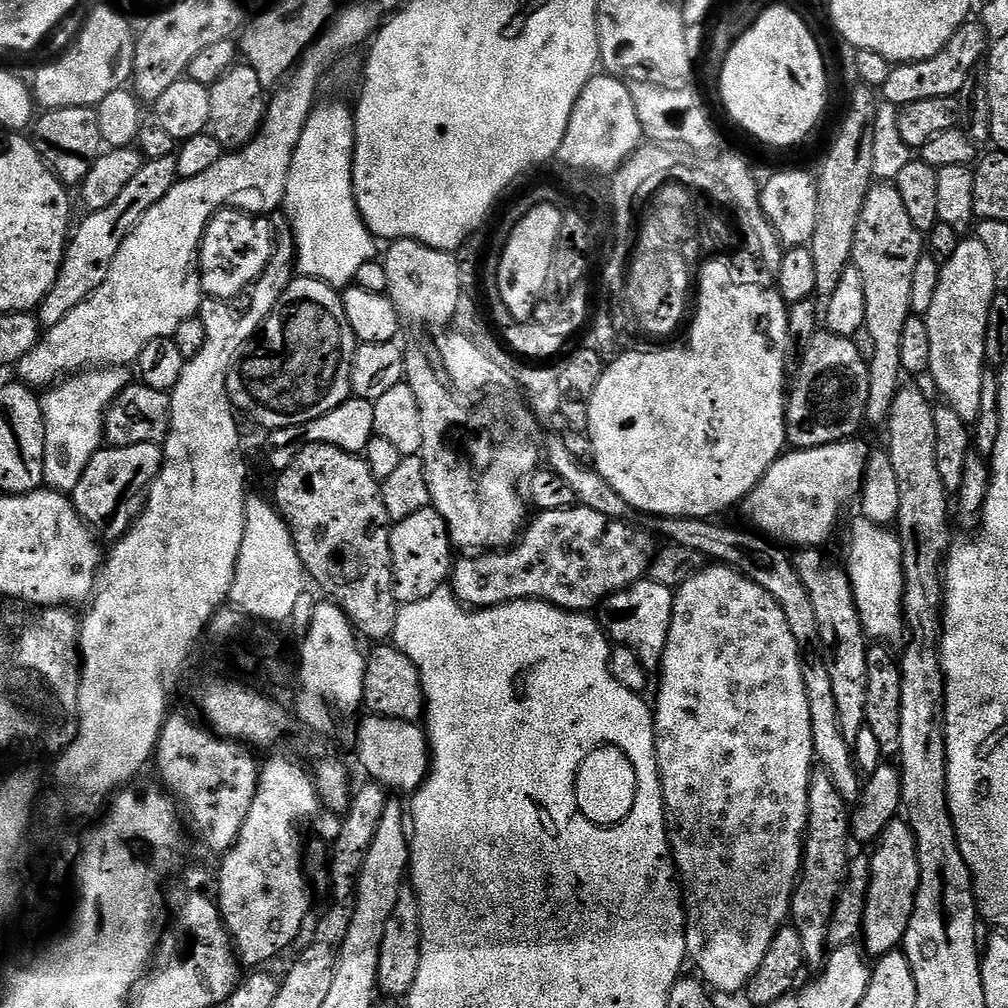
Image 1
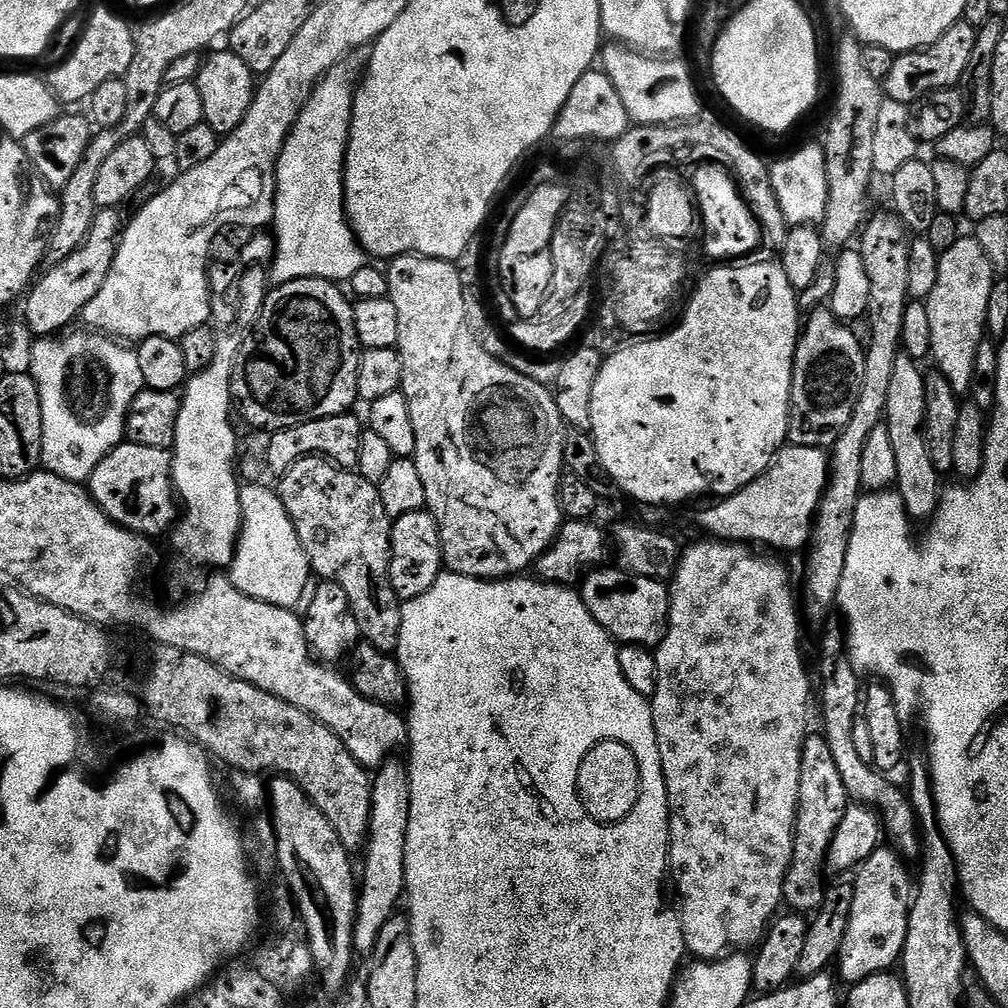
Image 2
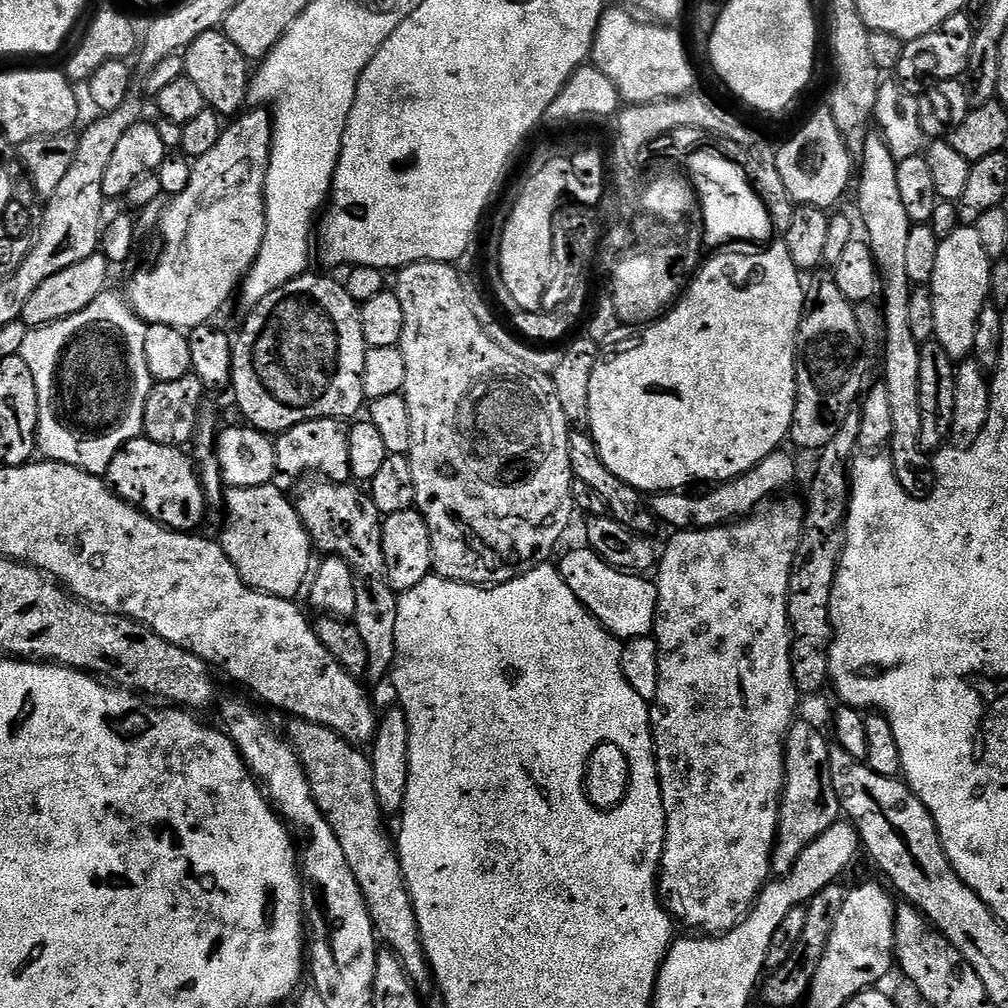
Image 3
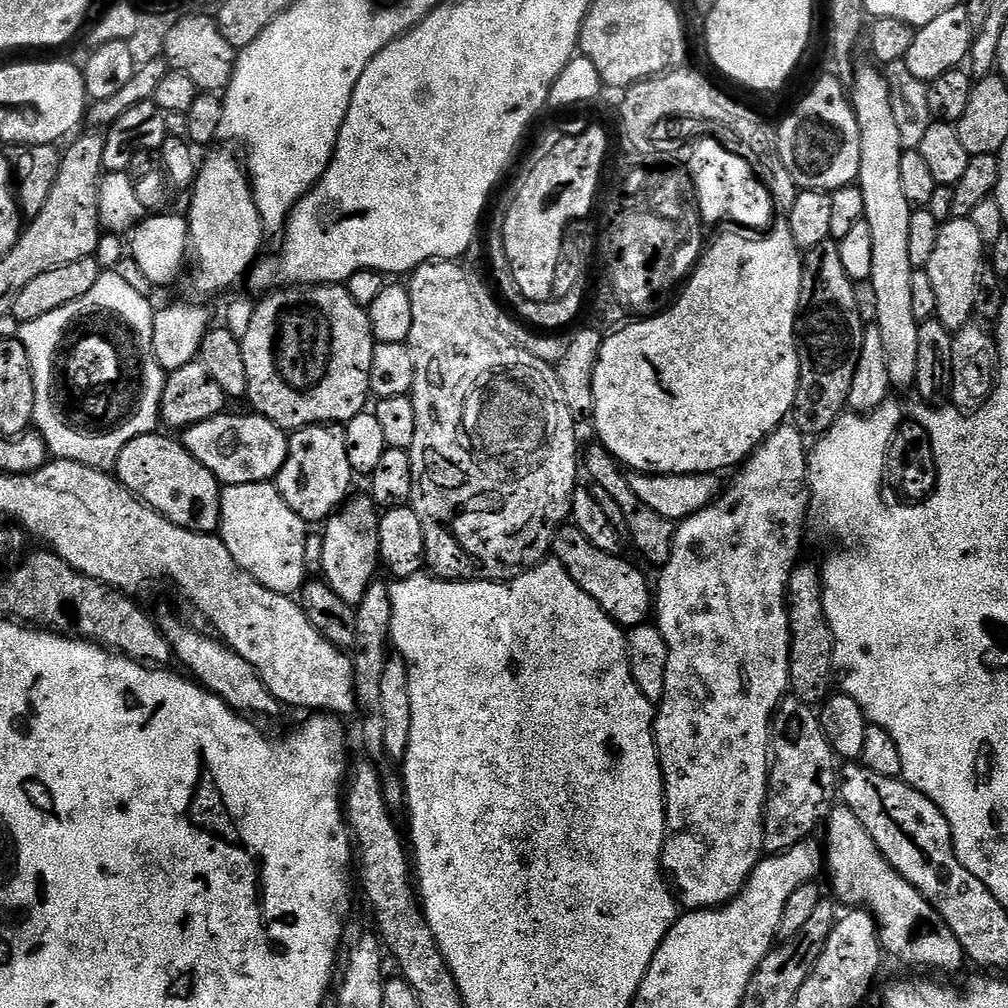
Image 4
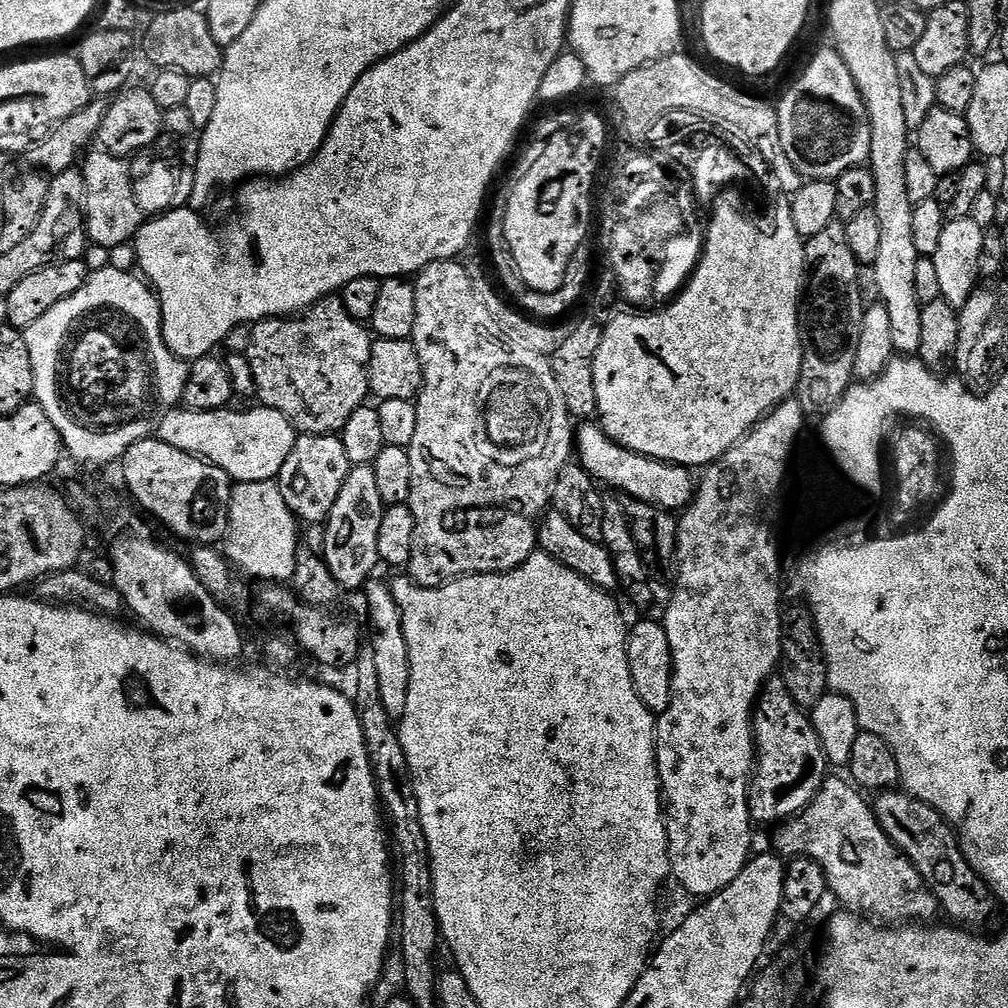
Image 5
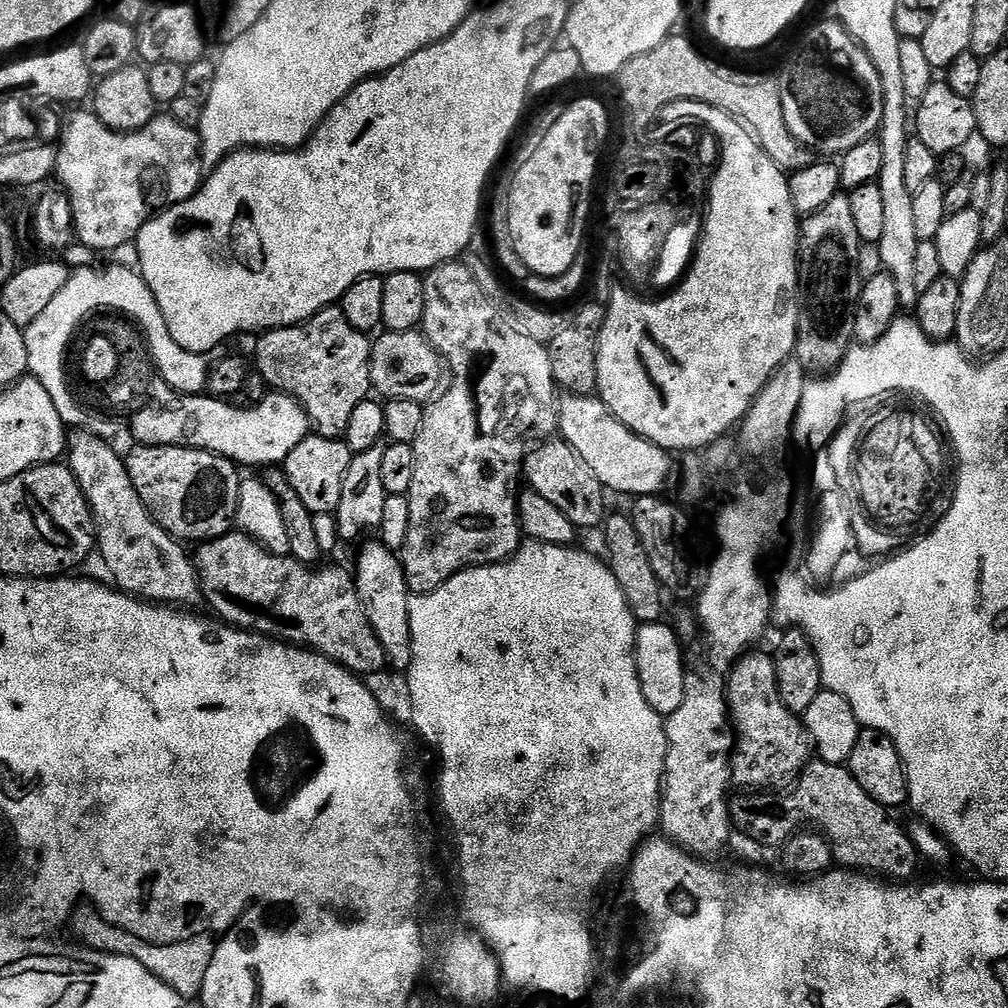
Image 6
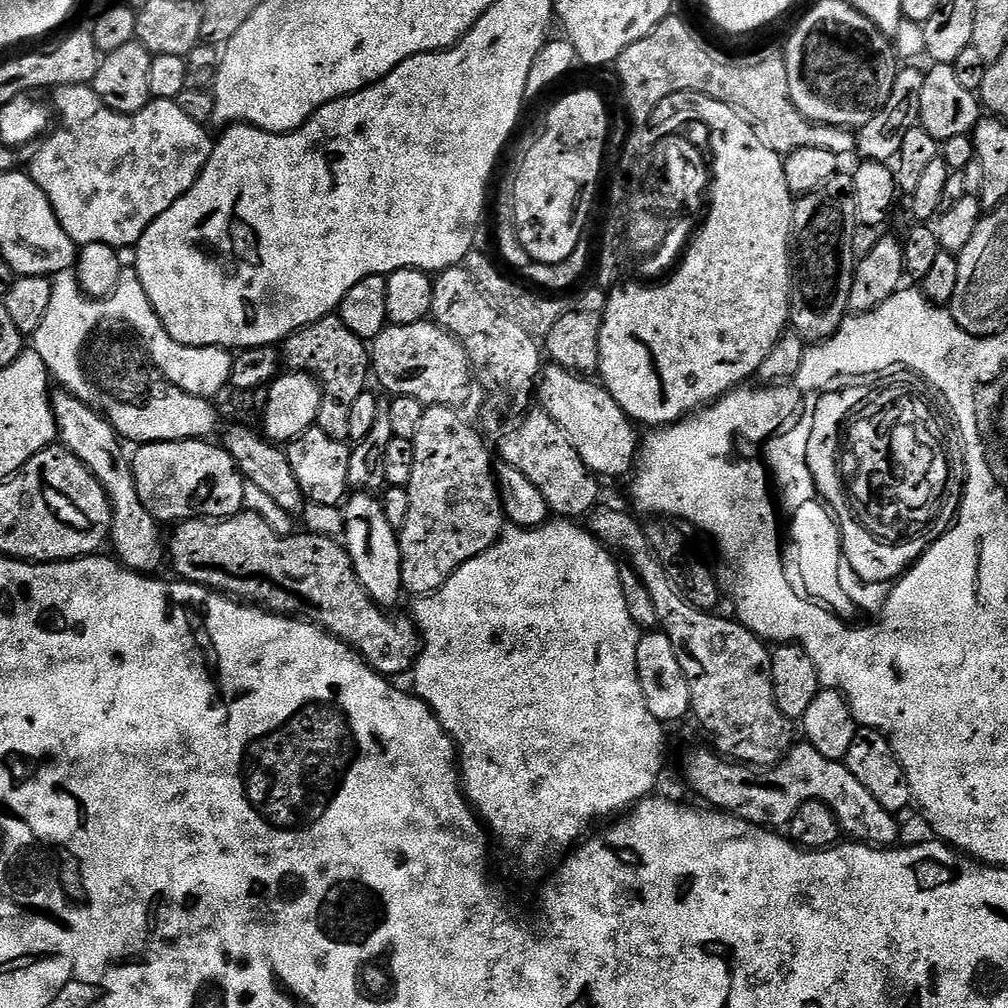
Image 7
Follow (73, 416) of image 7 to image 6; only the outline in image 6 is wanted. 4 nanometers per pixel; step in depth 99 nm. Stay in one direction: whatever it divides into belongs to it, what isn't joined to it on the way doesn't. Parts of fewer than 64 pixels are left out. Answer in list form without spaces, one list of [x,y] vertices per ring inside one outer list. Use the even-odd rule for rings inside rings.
[[[73,431],[66,440],[66,463],[92,508],[92,518],[96,522],[98,556],[100,552],[109,574],[112,575],[111,583],[119,591],[127,592],[129,596],[154,604],[196,606],[192,604],[201,603],[202,593],[193,557],[184,549],[187,547],[181,541],[170,535],[152,517],[150,510],[142,502],[142,498],[138,498],[138,490],[134,490],[134,482],[130,482],[125,457],[119,456],[111,447],[113,445],[109,441],[88,431]]]

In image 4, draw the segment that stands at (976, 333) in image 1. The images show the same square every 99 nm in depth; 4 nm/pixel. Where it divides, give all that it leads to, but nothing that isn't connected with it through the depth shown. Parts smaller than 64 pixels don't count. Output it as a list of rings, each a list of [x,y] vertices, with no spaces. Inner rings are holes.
[[[953,218],[940,225],[938,243],[930,257],[926,271],[938,298],[935,319],[955,334],[965,328],[974,316],[974,286],[980,265],[986,260],[986,245],[978,234],[971,218]]]

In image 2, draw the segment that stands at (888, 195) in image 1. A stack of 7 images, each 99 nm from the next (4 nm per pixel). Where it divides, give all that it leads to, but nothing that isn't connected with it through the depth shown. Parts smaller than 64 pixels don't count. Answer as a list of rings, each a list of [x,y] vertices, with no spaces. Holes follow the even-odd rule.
[[[888,212],[869,215],[858,236],[858,251],[862,254],[862,262],[866,262],[866,275],[870,278],[867,318],[873,331],[873,342],[864,353],[866,374],[862,378],[862,394],[858,394],[858,402],[854,402],[854,414],[850,414],[846,430],[838,434],[838,442],[834,442],[830,449],[828,485],[820,500],[820,509],[812,526],[812,538],[806,549],[808,557],[804,560],[802,616],[817,630],[823,629],[831,621],[828,619],[832,616],[832,608],[834,612],[838,604],[842,570],[846,570],[846,550],[850,550],[854,514],[862,495],[862,449],[866,447],[866,438],[870,438],[874,426],[885,421],[884,411],[894,375],[894,362],[902,355],[902,314],[906,314],[906,306],[910,303],[906,286],[906,277],[910,274],[910,232],[899,216]]]

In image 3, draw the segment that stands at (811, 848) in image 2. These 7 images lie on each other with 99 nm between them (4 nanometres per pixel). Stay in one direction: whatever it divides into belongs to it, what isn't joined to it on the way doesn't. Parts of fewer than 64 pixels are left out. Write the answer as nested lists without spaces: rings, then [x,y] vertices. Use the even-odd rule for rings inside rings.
[[[797,719],[784,740],[784,792],[780,795],[780,821],[772,847],[772,876],[790,874],[806,846],[830,830],[841,816],[834,778],[830,778],[830,740],[810,721]]]

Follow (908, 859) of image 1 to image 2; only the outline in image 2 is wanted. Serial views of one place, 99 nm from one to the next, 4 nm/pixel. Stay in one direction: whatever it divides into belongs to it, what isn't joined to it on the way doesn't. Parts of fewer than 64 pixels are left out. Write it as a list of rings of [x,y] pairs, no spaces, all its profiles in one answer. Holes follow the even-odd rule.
[[[881,846],[860,863],[855,869],[856,889],[854,890],[854,906],[850,906],[850,924],[846,926],[846,936],[842,938],[840,955],[834,961],[834,968],[840,971],[839,979],[845,980],[848,986],[860,984],[866,978],[876,976],[879,972],[887,972],[897,967],[903,957],[908,933],[908,919],[912,909],[914,895],[914,876],[908,873],[909,865],[899,852],[888,846]]]

